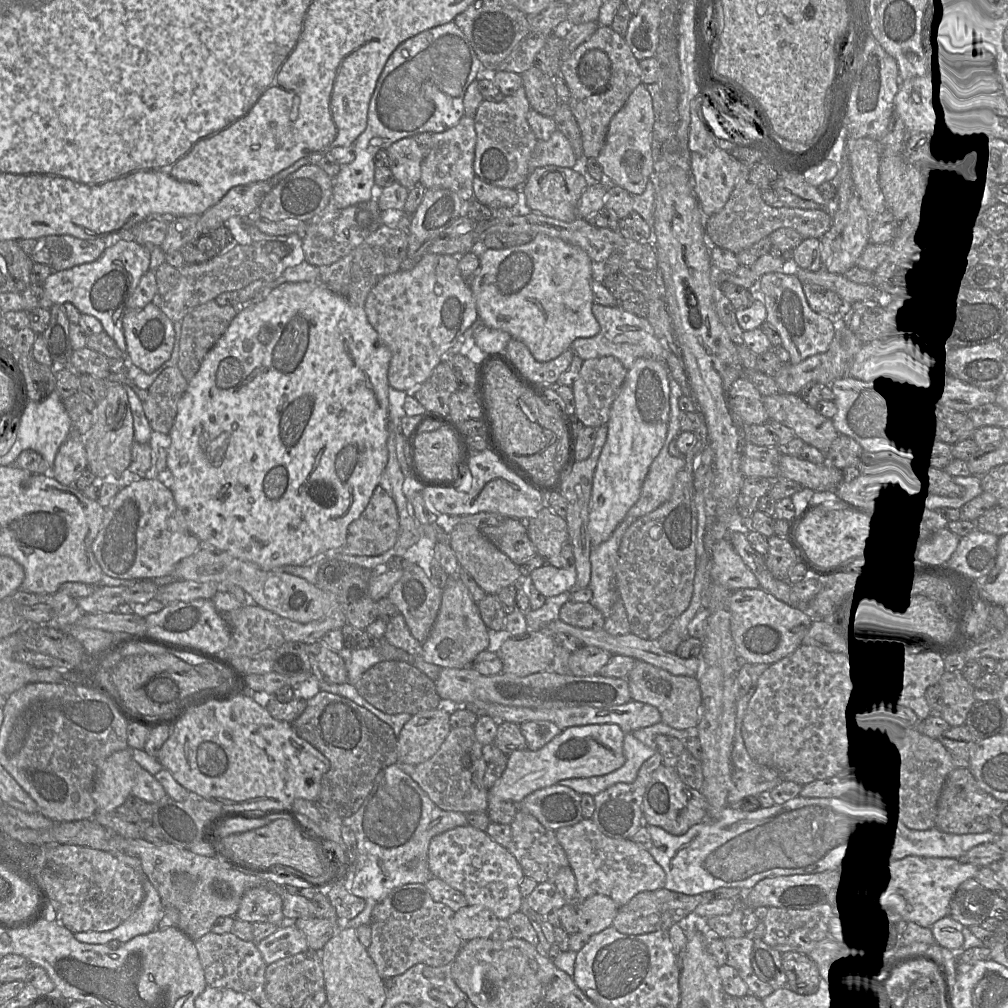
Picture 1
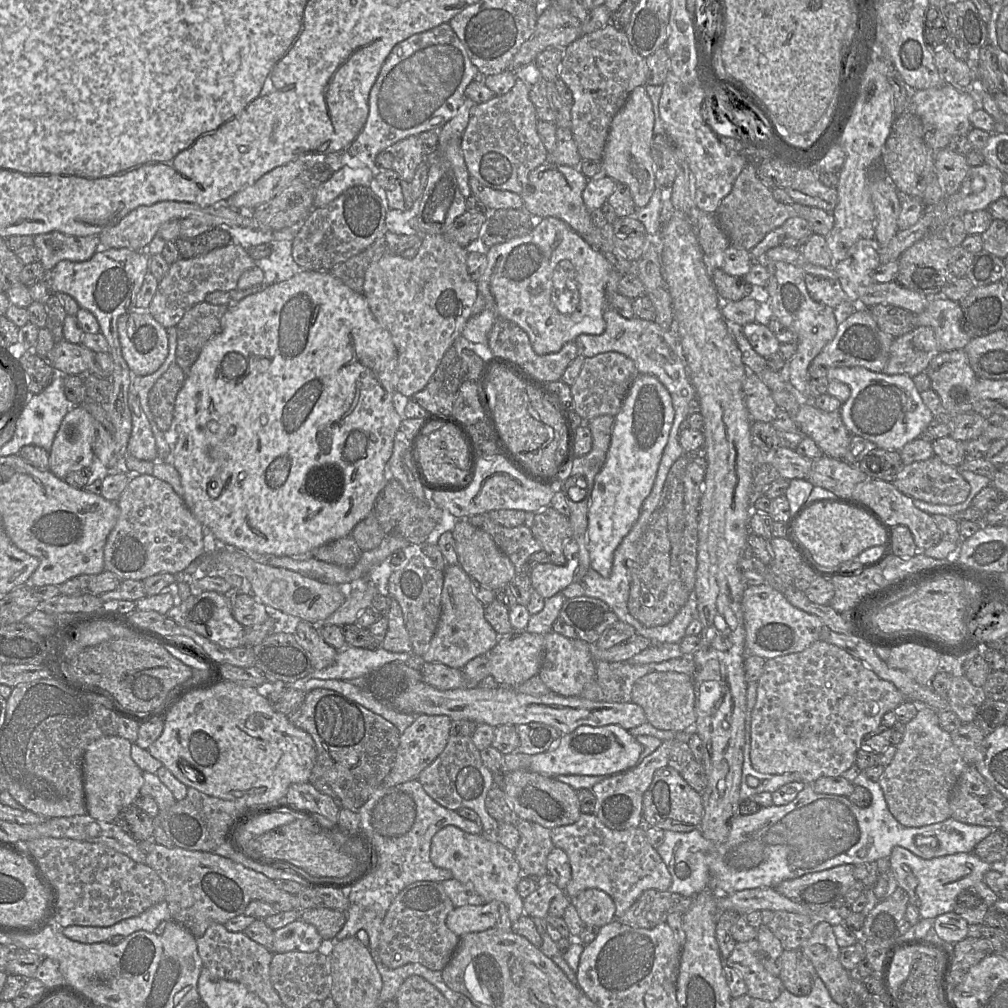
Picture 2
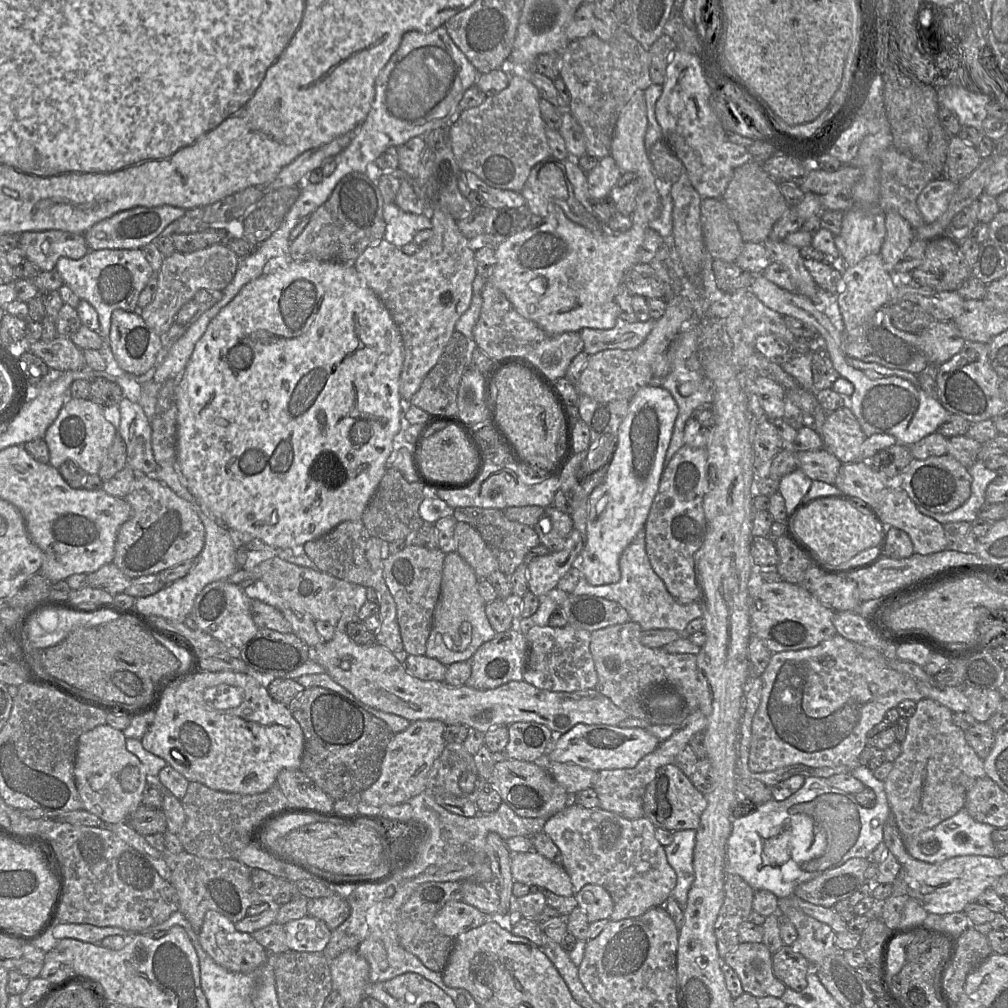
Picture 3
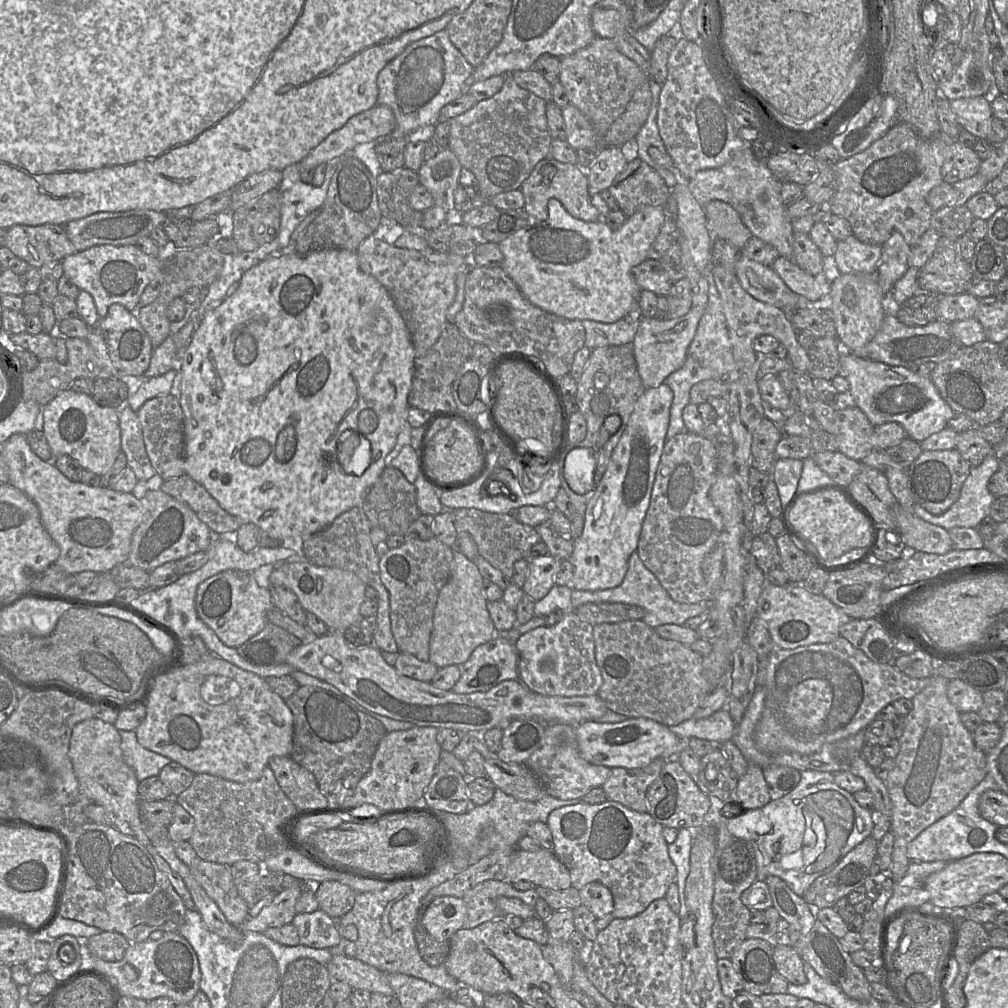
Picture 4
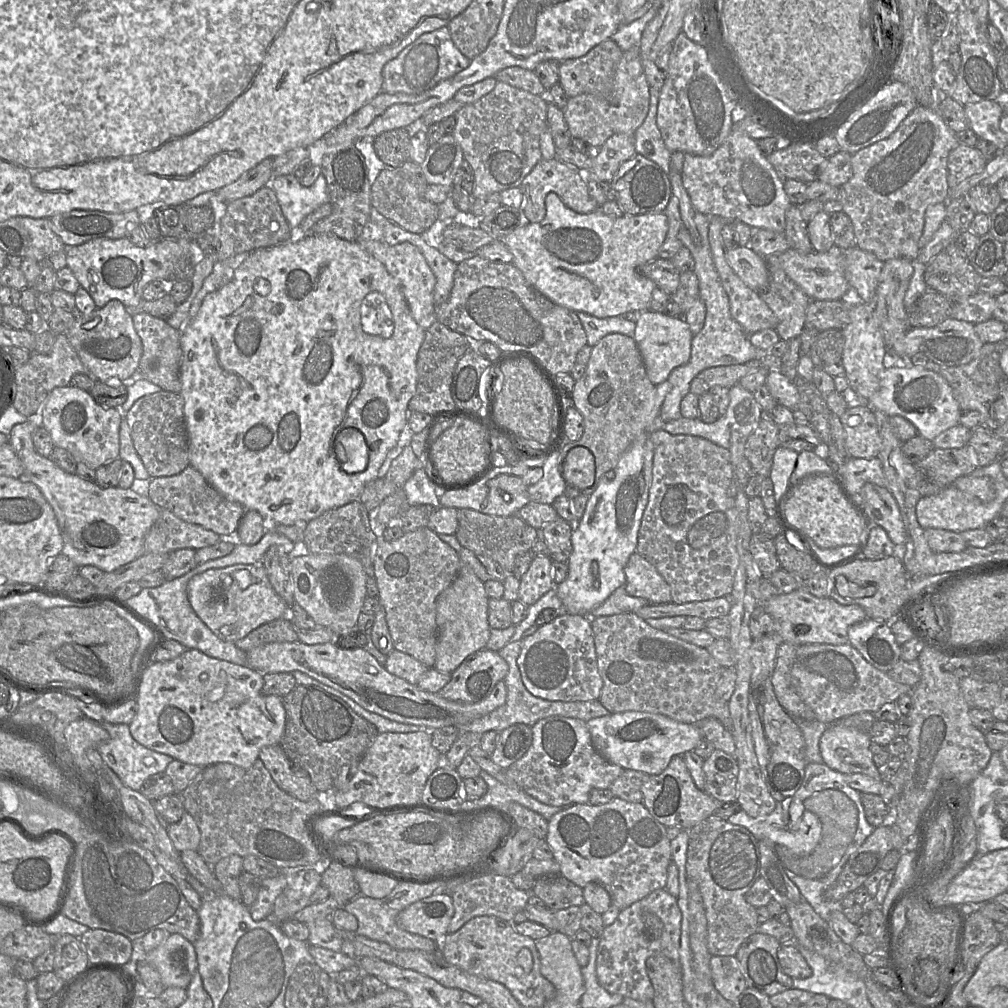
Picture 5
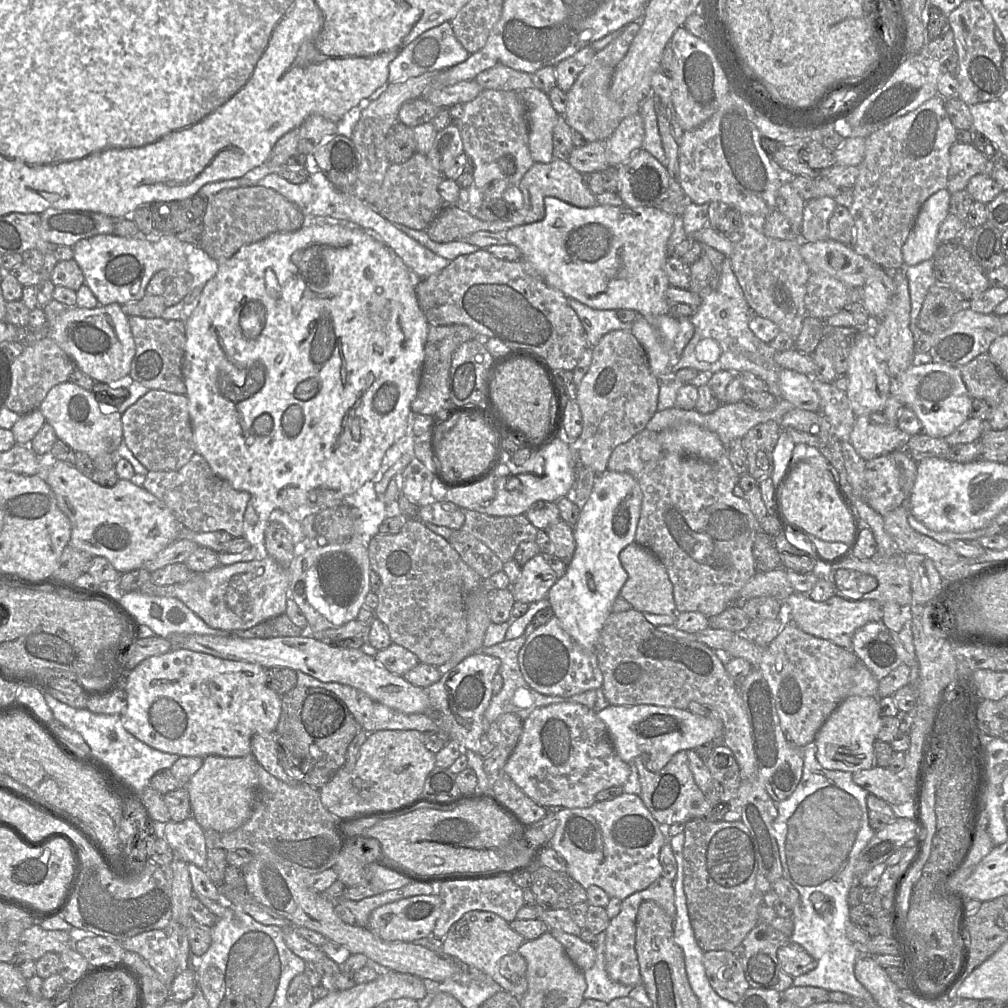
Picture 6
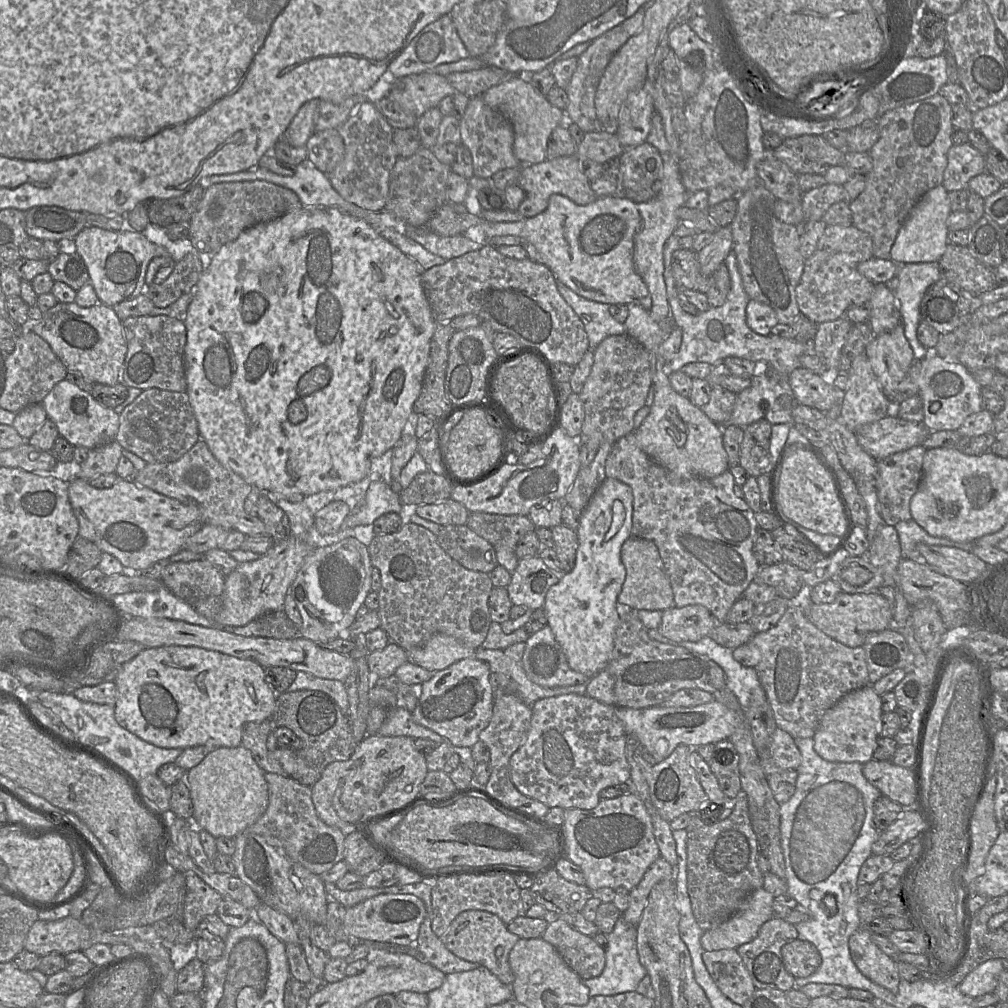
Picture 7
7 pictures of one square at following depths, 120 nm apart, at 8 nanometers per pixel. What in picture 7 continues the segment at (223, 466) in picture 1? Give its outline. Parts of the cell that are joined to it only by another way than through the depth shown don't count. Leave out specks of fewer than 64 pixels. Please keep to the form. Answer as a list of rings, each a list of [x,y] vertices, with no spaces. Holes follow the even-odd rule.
[[[302,209],[299,212],[289,213],[276,220],[255,225],[244,231],[236,240],[224,245],[219,251],[208,257],[207,267],[201,274],[198,283],[193,291],[193,299],[189,305],[184,324],[187,330],[185,345],[185,376],[187,390],[191,407],[193,408],[200,439],[204,440],[214,457],[227,469],[241,476],[254,490],[267,495],[283,497],[310,496],[318,492],[347,486],[363,480],[370,471],[373,459],[381,456],[387,450],[399,442],[403,430],[408,429],[413,419],[413,405],[418,399],[423,385],[427,366],[429,364],[430,343],[436,330],[436,320],[430,308],[430,304],[424,293],[421,275],[422,270],[418,264],[396,246],[391,244],[378,234],[365,221],[340,213],[336,209]]]

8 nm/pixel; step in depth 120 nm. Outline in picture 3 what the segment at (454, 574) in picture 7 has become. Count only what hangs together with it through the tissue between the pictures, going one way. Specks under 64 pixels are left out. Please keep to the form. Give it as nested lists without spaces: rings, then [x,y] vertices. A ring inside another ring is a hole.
[[[407,545],[403,550],[388,556],[383,561],[383,577],[396,604],[403,650],[409,655],[426,654],[433,614],[440,595],[445,556],[440,548],[426,549]]]

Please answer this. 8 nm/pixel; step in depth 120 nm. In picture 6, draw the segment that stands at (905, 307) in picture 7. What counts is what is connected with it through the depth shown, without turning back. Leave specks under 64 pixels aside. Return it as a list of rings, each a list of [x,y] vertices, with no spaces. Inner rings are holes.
[[[933,259],[925,260],[917,265],[905,266],[904,273],[909,283],[909,295],[911,302],[910,328],[917,341],[920,333],[917,328],[917,320],[928,290],[936,282],[934,276]]]

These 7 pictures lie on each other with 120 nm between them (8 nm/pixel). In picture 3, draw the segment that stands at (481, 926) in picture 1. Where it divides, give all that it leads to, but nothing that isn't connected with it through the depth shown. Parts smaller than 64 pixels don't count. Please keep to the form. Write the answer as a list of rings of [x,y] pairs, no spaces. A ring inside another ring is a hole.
[[[449,901],[435,915],[433,922],[441,934],[455,939],[473,928],[501,919],[501,913],[488,914],[463,901]]]

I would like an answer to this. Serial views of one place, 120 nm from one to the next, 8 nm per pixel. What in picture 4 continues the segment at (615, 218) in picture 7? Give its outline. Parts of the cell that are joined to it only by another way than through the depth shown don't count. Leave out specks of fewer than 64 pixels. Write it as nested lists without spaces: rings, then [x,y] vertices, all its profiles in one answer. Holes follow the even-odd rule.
[[[551,198],[548,201],[548,217],[544,221],[531,221],[531,223],[513,235],[509,236],[502,242],[500,242],[499,248],[504,256],[502,268],[505,273],[512,279],[512,281],[519,288],[525,298],[533,305],[540,309],[549,312],[551,314],[560,316],[562,318],[570,320],[593,320],[602,323],[613,323],[620,319],[630,311],[634,304],[638,304],[639,294],[641,292],[640,287],[637,285],[633,275],[632,269],[648,259],[648,253],[651,245],[663,229],[666,223],[667,213],[666,208],[663,206],[644,206],[638,210],[634,215],[628,217],[625,223],[618,229],[612,230],[600,219],[595,222],[585,222],[571,216],[563,207],[561,202],[555,198]]]

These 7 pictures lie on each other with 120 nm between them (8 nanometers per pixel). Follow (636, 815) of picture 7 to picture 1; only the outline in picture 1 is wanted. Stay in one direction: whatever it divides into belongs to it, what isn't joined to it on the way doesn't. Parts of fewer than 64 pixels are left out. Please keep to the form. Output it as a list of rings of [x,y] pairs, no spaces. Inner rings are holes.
[[[591,818],[555,831],[576,878],[580,900],[596,894],[610,897],[619,907],[636,894],[665,888],[666,874],[650,852],[631,839],[614,839],[603,834]]]

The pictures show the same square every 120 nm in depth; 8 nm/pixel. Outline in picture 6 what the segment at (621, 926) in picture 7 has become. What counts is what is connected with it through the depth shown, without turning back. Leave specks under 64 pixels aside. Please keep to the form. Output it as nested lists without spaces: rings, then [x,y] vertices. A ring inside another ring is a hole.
[[[605,930],[596,935],[595,963],[583,973],[587,984],[583,994],[584,1000],[595,999],[608,1003],[615,998],[627,997],[634,988],[634,986],[623,985],[609,978],[605,969],[605,938]]]

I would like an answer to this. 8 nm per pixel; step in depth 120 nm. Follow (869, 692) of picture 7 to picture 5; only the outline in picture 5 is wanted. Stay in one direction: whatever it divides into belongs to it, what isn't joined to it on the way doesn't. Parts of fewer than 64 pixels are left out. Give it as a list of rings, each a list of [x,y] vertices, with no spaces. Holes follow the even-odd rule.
[[[830,724],[820,738],[823,763],[843,774],[863,774],[881,780],[870,751],[869,732],[841,725]]]

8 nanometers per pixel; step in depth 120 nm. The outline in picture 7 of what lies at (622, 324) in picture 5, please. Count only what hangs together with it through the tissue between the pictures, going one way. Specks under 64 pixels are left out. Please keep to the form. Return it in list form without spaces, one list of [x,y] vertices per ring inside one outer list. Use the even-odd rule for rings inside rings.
[[[557,281],[557,289],[584,324],[590,350],[594,351],[598,345],[608,336],[626,334],[624,323],[618,322],[610,314],[609,304],[588,300],[578,295],[565,284],[559,281]]]

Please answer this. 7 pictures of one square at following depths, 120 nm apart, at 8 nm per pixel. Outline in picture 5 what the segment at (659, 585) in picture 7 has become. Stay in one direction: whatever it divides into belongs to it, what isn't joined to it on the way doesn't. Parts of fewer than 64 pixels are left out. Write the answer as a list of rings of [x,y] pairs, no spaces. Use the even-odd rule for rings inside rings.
[[[634,552],[626,566],[626,591],[629,595],[646,599],[648,605],[672,601],[671,588],[656,567],[638,552]]]

